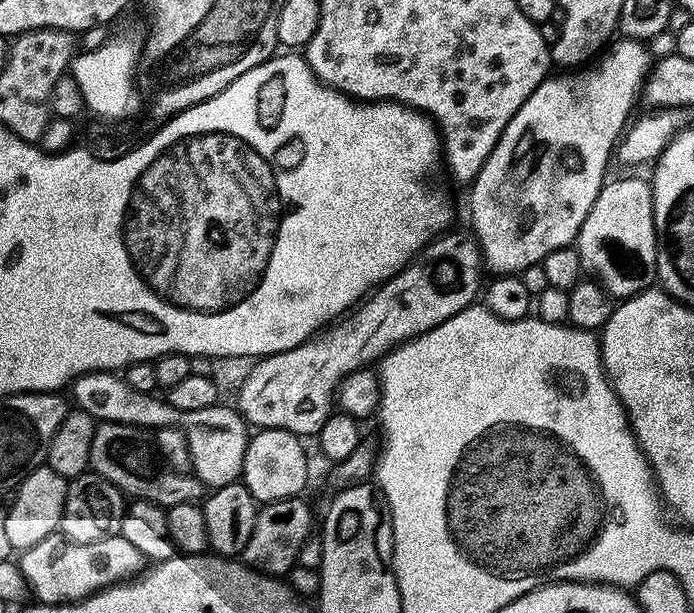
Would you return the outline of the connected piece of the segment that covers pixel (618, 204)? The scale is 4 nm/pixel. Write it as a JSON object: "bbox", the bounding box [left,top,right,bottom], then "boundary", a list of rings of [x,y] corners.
{"bbox":[574,176,658,301],"boundary":[[[624,176],[621,180],[609,179],[601,188],[598,198],[594,198],[594,206],[590,206],[590,214],[586,214],[586,222],[582,222],[582,230],[576,238],[574,247],[580,254],[584,272],[594,278],[609,296],[622,301],[629,300],[631,296],[636,296],[657,283],[658,250],[656,245],[652,185],[647,179],[639,180],[636,176]]]}

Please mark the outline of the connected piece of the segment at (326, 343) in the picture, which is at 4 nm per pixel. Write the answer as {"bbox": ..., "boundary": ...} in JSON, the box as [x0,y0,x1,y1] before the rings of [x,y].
{"bbox":[234,231,482,438],"boundary":[[[445,231],[435,237],[397,276],[385,280],[359,305],[350,320],[343,321],[344,325],[332,332],[325,331],[296,348],[257,359],[250,372],[245,375],[245,381],[242,382],[234,399],[235,407],[245,421],[256,430],[281,428],[292,431],[301,438],[315,436],[320,433],[322,426],[334,411],[336,389],[340,387],[344,377],[359,368],[375,365],[399,344],[405,344],[415,336],[426,334],[434,330],[434,326],[454,318],[454,314],[473,307],[482,292],[480,246],[467,231],[452,231]]]}

